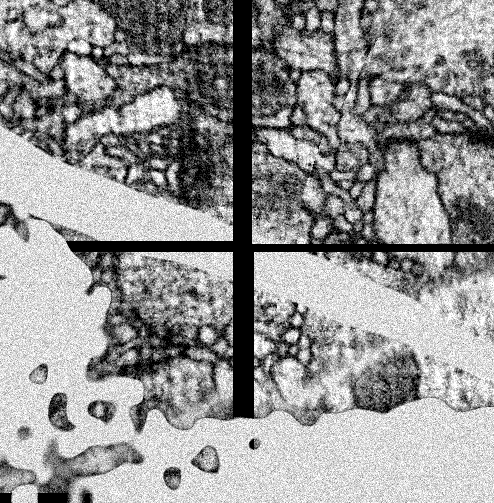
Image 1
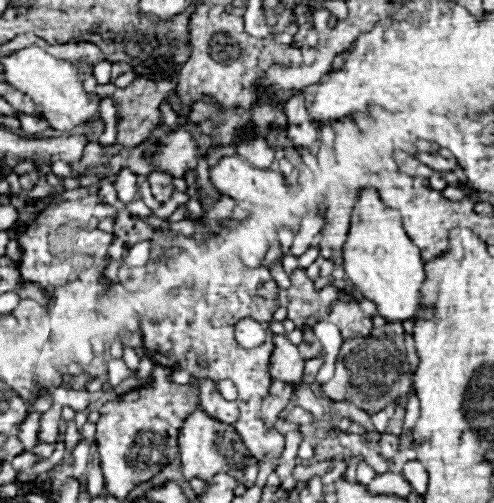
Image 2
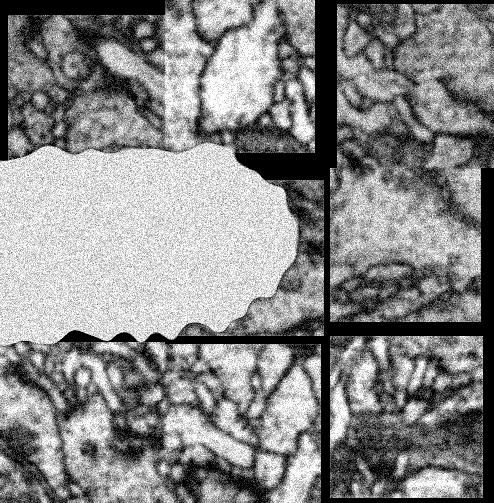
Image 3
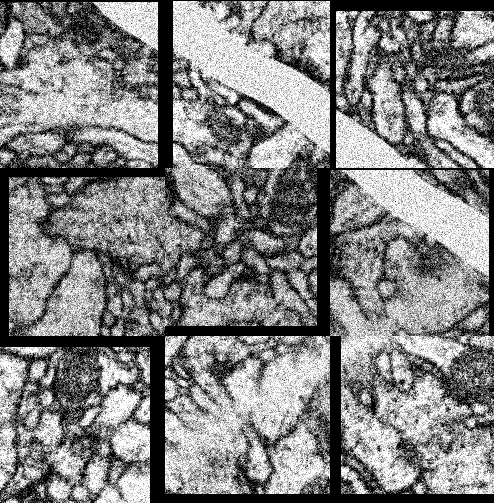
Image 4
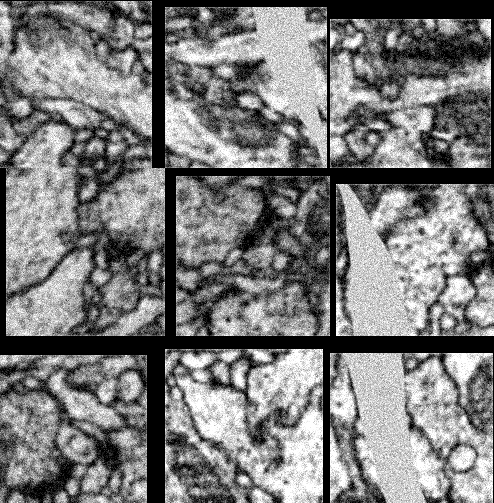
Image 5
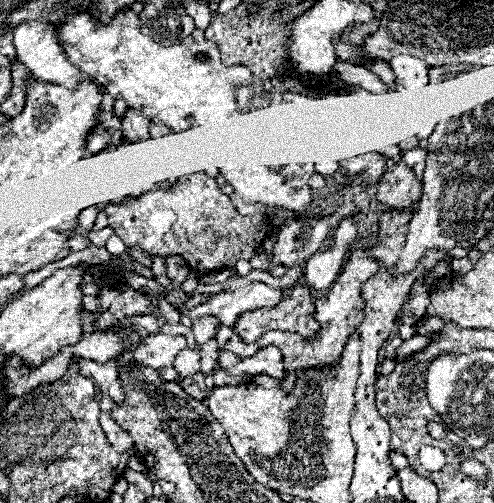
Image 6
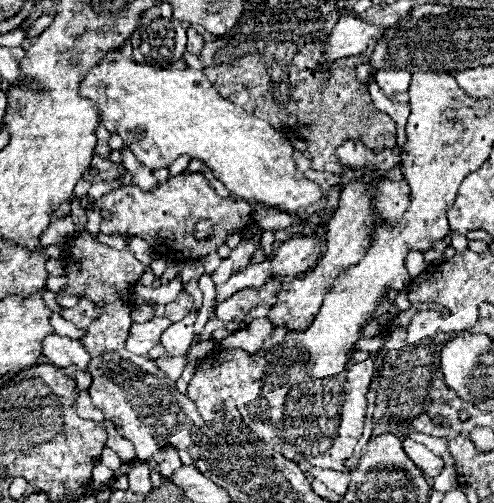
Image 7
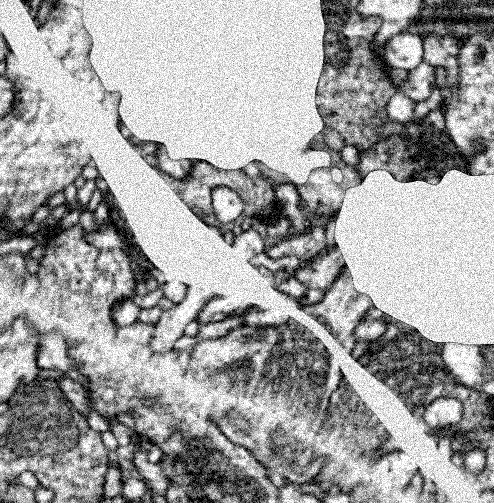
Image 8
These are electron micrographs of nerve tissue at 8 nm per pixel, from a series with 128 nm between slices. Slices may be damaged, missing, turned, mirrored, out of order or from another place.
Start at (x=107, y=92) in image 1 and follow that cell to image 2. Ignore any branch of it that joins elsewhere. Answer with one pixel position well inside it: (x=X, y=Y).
(x=52, y=83)

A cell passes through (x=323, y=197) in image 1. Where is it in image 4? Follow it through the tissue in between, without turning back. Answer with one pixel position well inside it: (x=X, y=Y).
(x=268, y=159)

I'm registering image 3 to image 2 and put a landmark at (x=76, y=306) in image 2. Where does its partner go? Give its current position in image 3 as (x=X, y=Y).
(x=260, y=303)

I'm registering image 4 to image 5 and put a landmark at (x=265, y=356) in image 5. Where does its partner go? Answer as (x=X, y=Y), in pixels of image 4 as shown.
(x=273, y=346)

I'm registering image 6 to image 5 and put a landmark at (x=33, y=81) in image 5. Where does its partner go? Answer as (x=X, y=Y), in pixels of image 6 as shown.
(x=70, y=53)

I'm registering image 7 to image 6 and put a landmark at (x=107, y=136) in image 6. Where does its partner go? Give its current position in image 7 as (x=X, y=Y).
(x=99, y=165)

